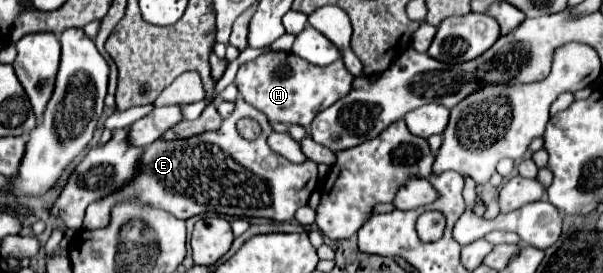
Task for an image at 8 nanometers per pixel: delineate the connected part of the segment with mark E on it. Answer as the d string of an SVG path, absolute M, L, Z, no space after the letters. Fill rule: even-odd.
M239 99L235 105L235 111L223 121L217 131L173 141L159 137L157 141L147 145L141 153L137 173L129 181L129 185L89 205L83 229L105 227L109 223L111 207L117 201L127 199L129 195L137 195L143 203L165 209L183 221L207 213L291 221L297 207L309 201L309 195L317 185L317 163L305 161L297 165L281 155L277 155L277 163L273 163L273 149L267 145L267 135L273 133L271 123L261 111L253 109L245 101ZM241 117L253 117L261 123L263 135L257 137L257 141L245 141L243 137L239 137L235 123ZM121 191L129 191L127 197Z

